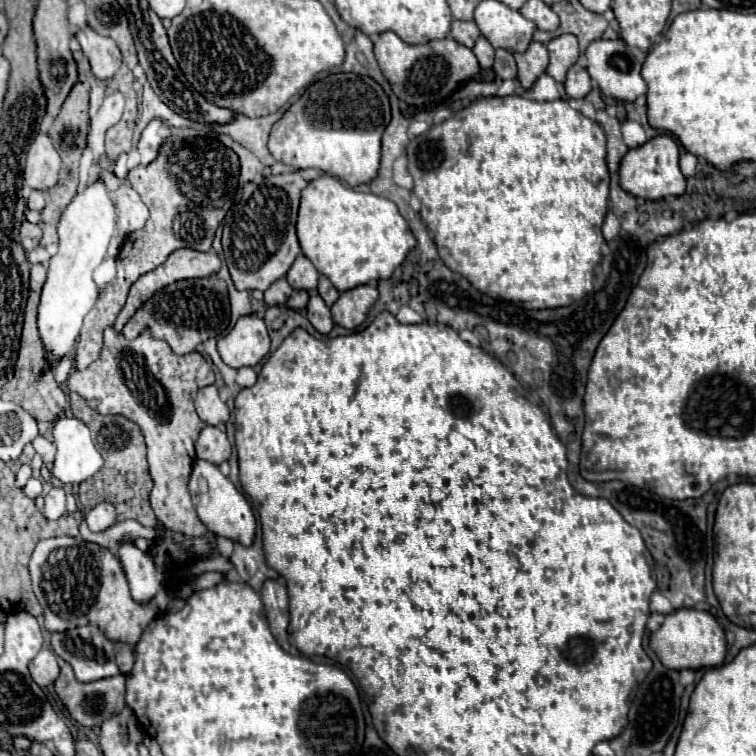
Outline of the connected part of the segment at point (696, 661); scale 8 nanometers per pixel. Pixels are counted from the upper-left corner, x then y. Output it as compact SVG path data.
M681 608L665 616L663 626L651 634L649 646L659 656L663 666L671 670L683 670L683 668L697 670L697 668L721 666L727 656L727 640L723 628L709 612L695 608Z

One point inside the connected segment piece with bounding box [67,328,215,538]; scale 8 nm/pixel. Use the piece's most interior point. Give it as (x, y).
(142, 379)

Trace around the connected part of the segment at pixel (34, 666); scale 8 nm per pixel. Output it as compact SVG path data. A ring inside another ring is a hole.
M41 650L29 664L29 672L33 680L45 688L53 684L59 678L59 664L57 664L57 654L53 650Z

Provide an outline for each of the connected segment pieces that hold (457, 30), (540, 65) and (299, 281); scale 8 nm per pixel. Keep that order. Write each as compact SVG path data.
M453 20L453 24L451 24L451 38L457 40L459 44L463 44L467 48L473 48L479 36L481 36L481 32L479 32L479 28L477 28L475 22Z
M531 42L527 52L515 54L517 68L519 68L519 82L525 90L533 86L533 82L547 70L549 66L549 54L545 44L541 42Z
M303 254L297 256L297 260L293 262L293 266L287 272L287 282L295 290L315 290L317 288L317 278L319 278L317 268Z

